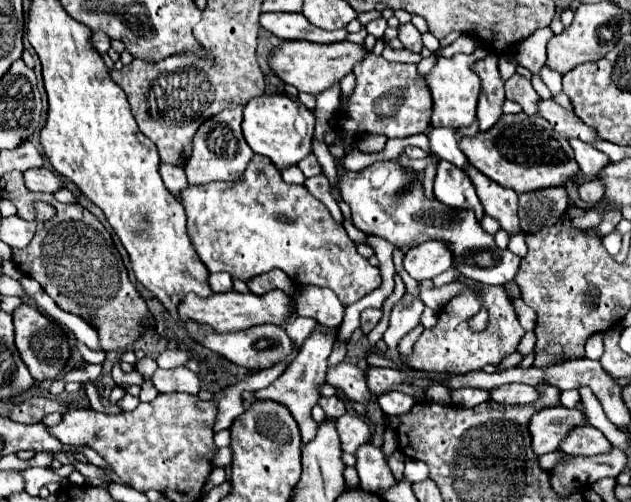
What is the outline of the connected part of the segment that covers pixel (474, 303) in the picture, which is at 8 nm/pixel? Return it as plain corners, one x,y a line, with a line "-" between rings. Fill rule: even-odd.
462,275
458,277
458,281
462,281
468,287
464,291
460,291
458,295
454,295
440,309
438,323
430,329
424,329
420,339
414,343
412,355
408,359
402,357
402,361
404,363
408,361
410,367
420,369
420,371
436,371
436,373
476,371
476,369
482,369
484,365
498,365
504,357
508,357
510,353
516,351
520,339
524,337
526,331
518,323
512,301
510,301
510,297
508,297
508,293
502,285
474,283
474,281
468,281
-
480,307
486,307
486,311
490,313
490,323
488,323
486,331
474,333
468,327
468,319
472,315
476,315
480,311

